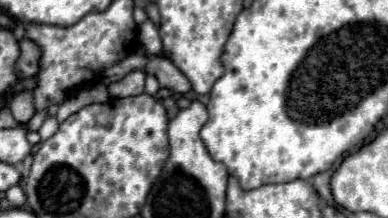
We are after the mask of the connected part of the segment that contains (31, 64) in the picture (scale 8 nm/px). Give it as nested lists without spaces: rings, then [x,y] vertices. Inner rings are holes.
[[[32,39],[20,41],[22,55],[18,59],[18,71],[22,77],[34,77],[40,71],[40,47]]]

